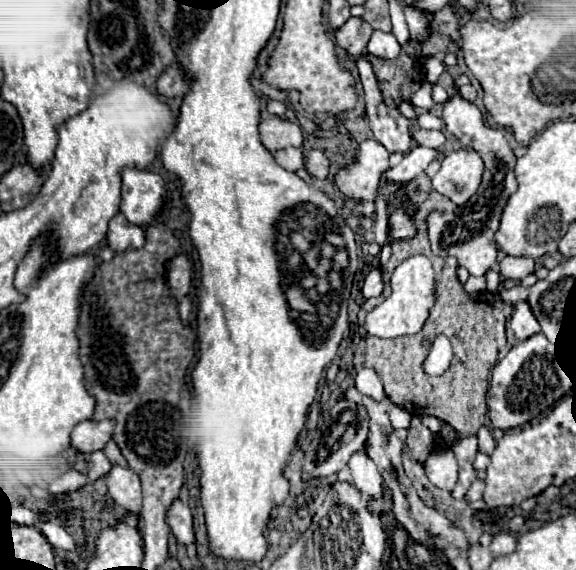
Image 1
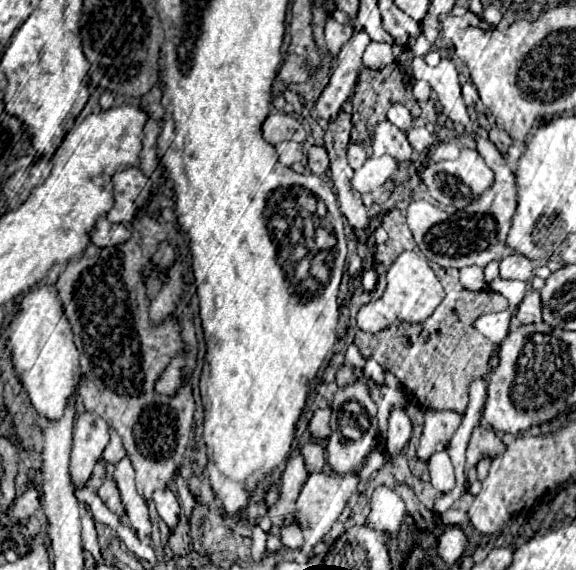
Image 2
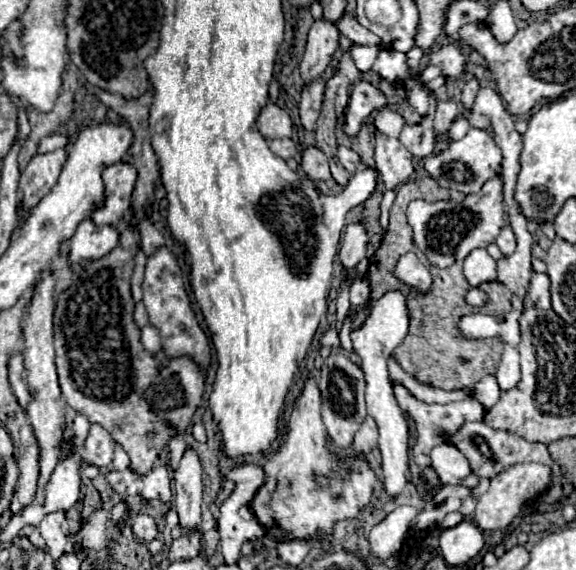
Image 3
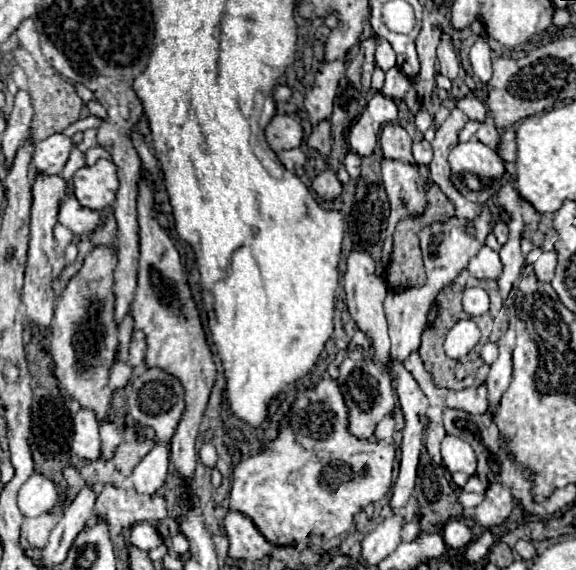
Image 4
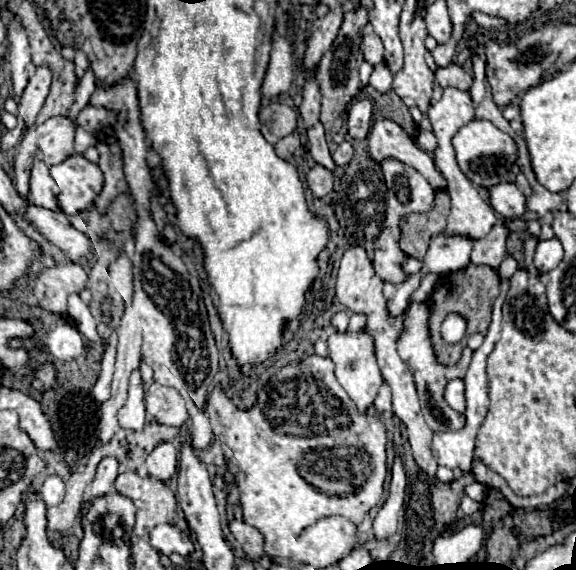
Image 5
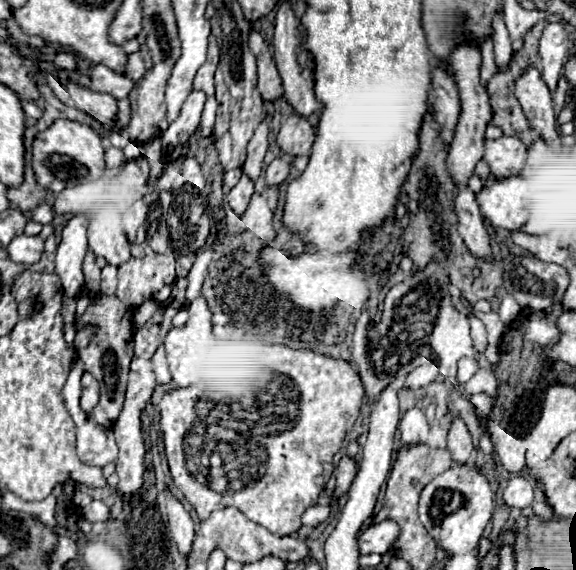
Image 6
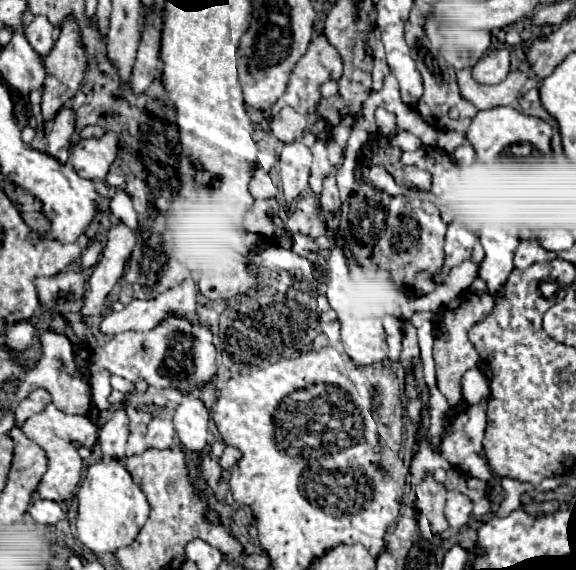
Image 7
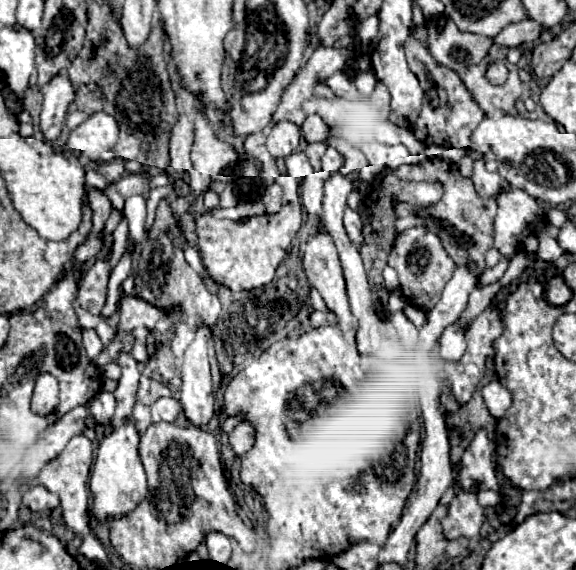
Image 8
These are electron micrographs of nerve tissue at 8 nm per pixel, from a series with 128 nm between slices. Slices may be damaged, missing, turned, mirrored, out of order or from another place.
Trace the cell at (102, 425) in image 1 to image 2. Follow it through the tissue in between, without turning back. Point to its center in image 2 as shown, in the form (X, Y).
(91, 435)

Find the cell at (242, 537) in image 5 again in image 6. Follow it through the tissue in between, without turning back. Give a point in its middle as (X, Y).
(316, 514)

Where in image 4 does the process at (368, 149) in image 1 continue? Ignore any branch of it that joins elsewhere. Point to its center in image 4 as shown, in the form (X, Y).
(353, 162)

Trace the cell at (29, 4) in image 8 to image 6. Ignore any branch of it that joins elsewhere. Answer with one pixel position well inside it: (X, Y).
(554, 46)

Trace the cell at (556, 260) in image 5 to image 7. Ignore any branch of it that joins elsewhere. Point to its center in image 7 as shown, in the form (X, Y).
(556, 238)

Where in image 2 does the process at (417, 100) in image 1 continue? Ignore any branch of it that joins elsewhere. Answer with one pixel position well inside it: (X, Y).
(422, 89)

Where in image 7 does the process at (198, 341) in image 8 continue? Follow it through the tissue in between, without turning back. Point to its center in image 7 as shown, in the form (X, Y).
(191, 419)

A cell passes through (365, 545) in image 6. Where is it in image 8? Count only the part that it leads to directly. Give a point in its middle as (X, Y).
(218, 544)

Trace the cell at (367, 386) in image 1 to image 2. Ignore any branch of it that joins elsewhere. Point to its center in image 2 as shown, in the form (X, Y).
(373, 370)

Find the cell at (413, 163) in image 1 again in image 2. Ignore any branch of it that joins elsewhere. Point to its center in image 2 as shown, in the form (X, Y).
(378, 170)

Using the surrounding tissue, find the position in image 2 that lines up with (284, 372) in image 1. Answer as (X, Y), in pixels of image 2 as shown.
(281, 377)

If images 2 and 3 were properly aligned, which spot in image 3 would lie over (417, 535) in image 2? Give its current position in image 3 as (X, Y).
(421, 535)

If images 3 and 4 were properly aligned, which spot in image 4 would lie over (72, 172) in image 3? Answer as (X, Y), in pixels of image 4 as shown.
(66, 161)

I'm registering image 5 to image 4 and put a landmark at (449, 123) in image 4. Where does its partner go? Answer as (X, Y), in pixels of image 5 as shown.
(443, 105)

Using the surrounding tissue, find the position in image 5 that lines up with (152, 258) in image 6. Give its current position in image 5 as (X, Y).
(405, 247)

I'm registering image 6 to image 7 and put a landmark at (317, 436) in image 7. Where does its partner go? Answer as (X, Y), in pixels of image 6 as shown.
(249, 414)

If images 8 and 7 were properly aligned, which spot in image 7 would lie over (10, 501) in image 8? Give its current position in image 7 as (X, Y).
(6, 513)

